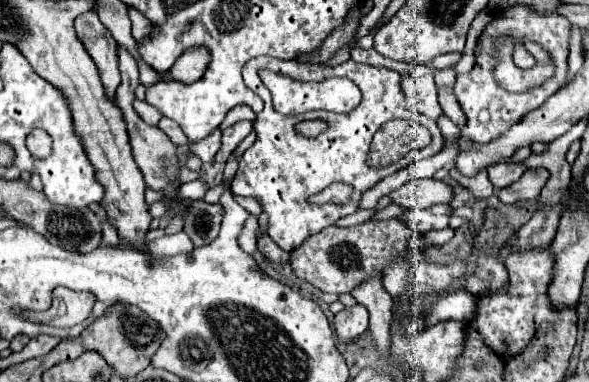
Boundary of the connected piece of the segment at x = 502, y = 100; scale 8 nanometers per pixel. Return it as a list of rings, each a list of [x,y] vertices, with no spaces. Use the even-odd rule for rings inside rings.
[[[484,30],[478,38],[478,46],[474,50],[476,64],[470,74],[458,74],[456,76],[456,92],[460,92],[460,106],[466,112],[466,126],[460,130],[458,142],[490,142],[498,138],[502,132],[506,132],[512,124],[520,120],[520,104],[536,104],[536,96],[552,96],[552,90],[556,90],[556,74],[554,78],[546,80],[540,88],[534,88],[524,94],[512,94],[502,90],[492,74],[494,64],[494,50],[492,50],[492,34],[490,30]],[[470,112],[470,114],[468,114]]]

